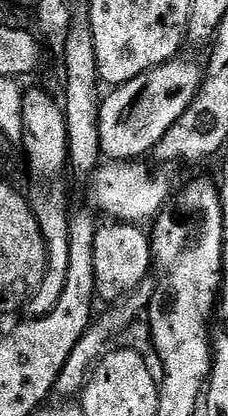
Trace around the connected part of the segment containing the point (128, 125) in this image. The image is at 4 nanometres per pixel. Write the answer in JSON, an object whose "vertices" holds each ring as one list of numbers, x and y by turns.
{"vertices":[[175,59,151,69,145,77,113,90,98,110,98,142,111,162,142,159,145,153,161,146,170,129,179,124,203,92,204,69,194,61]]}

